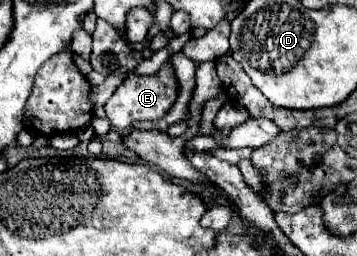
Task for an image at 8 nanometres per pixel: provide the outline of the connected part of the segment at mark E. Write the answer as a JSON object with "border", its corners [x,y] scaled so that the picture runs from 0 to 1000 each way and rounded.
{"border":[[[459,250],[443,289],[370,289],[370,297],[359,297],[347,313],[347,328],[325,344],[325,359],[308,375],[308,391],[297,398],[291,422],[314,492],[331,500],[331,508],[347,508],[347,500],[364,500],[370,477],[387,477],[387,469],[443,469],[443,461],[454,461],[487,398],[493,398],[487,266],[476,266],[476,250]]]}

